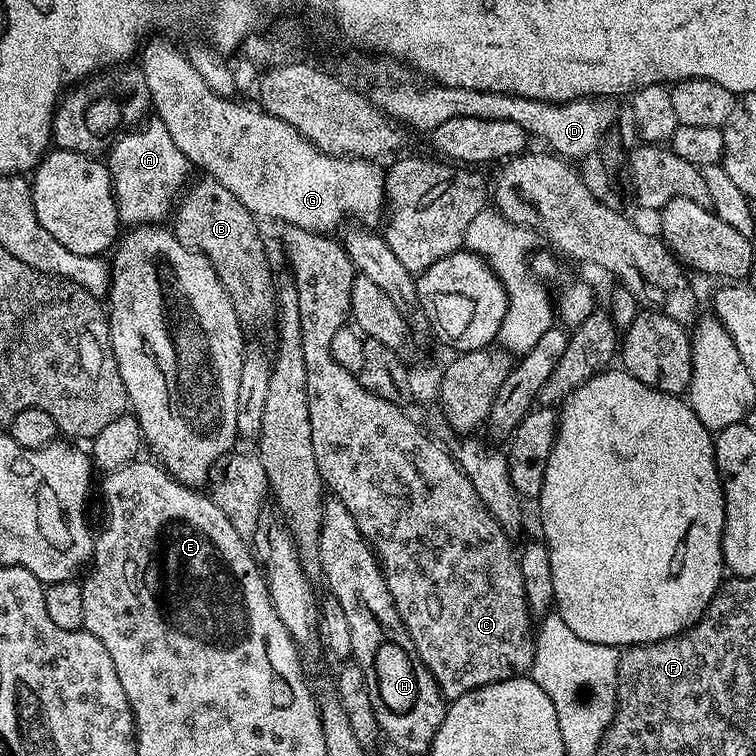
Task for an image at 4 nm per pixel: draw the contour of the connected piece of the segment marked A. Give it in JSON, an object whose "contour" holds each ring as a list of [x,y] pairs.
{"contour":[[[155,118],[145,119],[139,126],[117,135],[107,149],[106,163],[108,173],[112,176],[116,209],[120,215],[121,225],[124,226],[159,225],[161,222],[167,221],[178,197],[185,191],[186,185],[189,183],[188,171],[193,171],[194,168],[194,165],[186,158],[186,154],[182,154],[182,150],[178,150],[178,146],[174,146],[174,138],[170,138],[170,130],[166,130],[162,121]]]}

